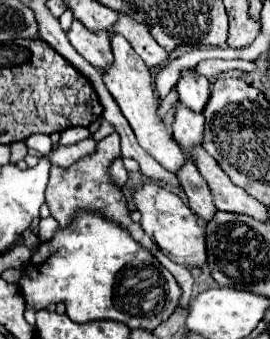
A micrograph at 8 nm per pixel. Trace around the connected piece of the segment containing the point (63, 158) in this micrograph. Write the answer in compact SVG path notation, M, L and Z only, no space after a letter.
M89 137L89 139L81 141L81 143L69 145L69 147L55 147L55 149L49 151L45 157L49 157L51 165L67 168L82 157L91 155L91 151L95 151L95 149L97 149L97 141L95 141L93 137Z

